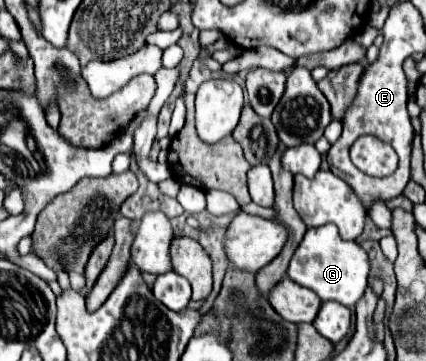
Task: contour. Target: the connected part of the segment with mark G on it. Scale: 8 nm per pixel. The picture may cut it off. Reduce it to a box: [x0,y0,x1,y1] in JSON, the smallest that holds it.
[288,223,370,307]

